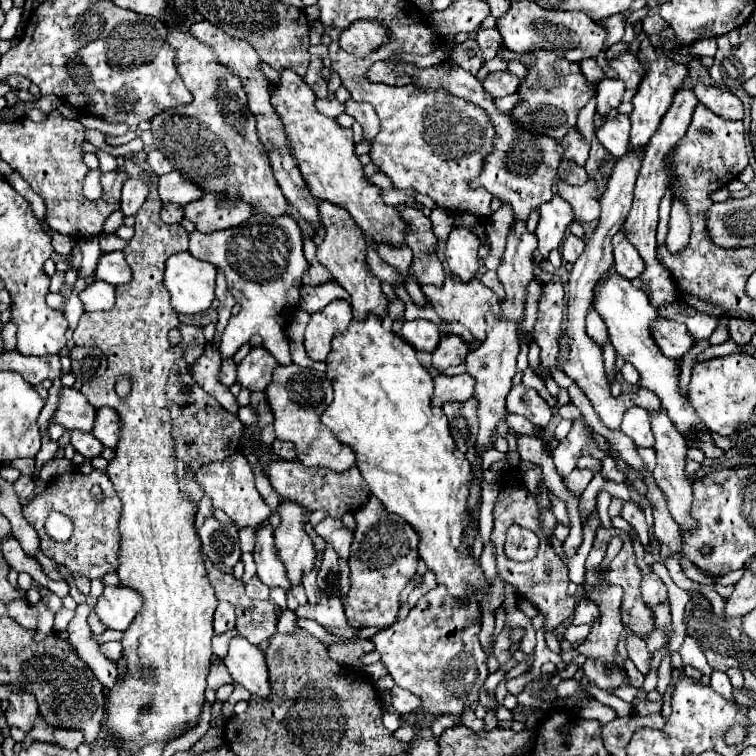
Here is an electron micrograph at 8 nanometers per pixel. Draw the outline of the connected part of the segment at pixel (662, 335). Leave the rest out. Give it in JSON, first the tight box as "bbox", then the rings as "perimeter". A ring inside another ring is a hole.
{"bbox":[652,320,694,360],"perimeter":[[[656,320],[652,326],[652,336],[660,352],[672,360],[682,360],[682,356],[694,346],[694,338],[686,330],[686,326],[674,320]]]}

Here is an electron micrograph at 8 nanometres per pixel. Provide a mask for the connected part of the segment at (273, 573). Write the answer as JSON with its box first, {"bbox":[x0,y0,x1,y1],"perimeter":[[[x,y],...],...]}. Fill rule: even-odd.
{"bbox":[254,526,290,590],"perimeter":[[[262,526],[256,530],[256,546],[254,546],[254,562],[258,566],[256,576],[266,586],[280,586],[284,590],[290,588],[290,582],[284,574],[284,564],[274,554],[274,538],[272,538],[272,526]]]}

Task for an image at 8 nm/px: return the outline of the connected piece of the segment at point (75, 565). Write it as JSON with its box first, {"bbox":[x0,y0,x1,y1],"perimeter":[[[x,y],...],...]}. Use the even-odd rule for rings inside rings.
{"bbox":[24,470,122,580],"perimeter":[[[92,470],[90,474],[82,474],[82,472],[64,472],[60,476],[54,476],[48,484],[48,488],[44,490],[44,494],[36,496],[30,504],[24,506],[24,516],[26,520],[34,526],[34,530],[38,532],[40,540],[42,540],[42,552],[64,564],[72,574],[82,574],[88,580],[96,580],[96,578],[104,578],[108,572],[116,572],[118,566],[118,546],[120,546],[120,532],[118,532],[118,518],[122,512],[122,502],[112,486],[112,482],[108,480],[108,476],[102,470]],[[98,484],[102,486],[104,492],[104,500],[102,502],[94,502],[90,496],[90,488]],[[56,510],[62,512],[66,516],[70,516],[74,530],[68,542],[56,542],[54,538],[50,538],[44,530],[44,522],[48,518],[48,514]]]}

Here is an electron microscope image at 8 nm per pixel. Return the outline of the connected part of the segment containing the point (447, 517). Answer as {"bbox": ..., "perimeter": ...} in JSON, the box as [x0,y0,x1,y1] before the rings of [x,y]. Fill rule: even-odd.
{"bbox":[320,314,490,598],"perimeter":[[[368,314],[364,322],[352,318],[344,334],[334,334],[332,352],[326,358],[326,376],[334,386],[334,402],[324,410],[320,420],[342,444],[348,444],[356,452],[356,466],[360,468],[362,478],[368,482],[370,492],[384,504],[388,512],[398,514],[414,526],[414,530],[420,534],[418,554],[426,566],[434,570],[438,584],[448,588],[448,594],[454,598],[464,598],[468,586],[472,586],[478,596],[486,594],[490,584],[462,542],[462,532],[468,522],[466,498],[470,462],[456,450],[442,408],[432,408],[430,404],[434,378],[416,360],[416,350],[398,334],[386,330],[382,320],[374,314]]]}

